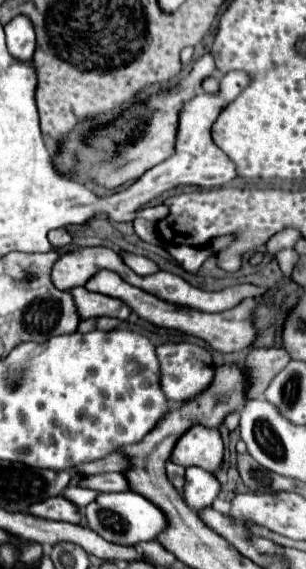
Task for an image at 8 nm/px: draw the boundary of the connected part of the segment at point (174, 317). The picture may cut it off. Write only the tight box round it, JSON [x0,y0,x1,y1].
[84,271,260,353]

